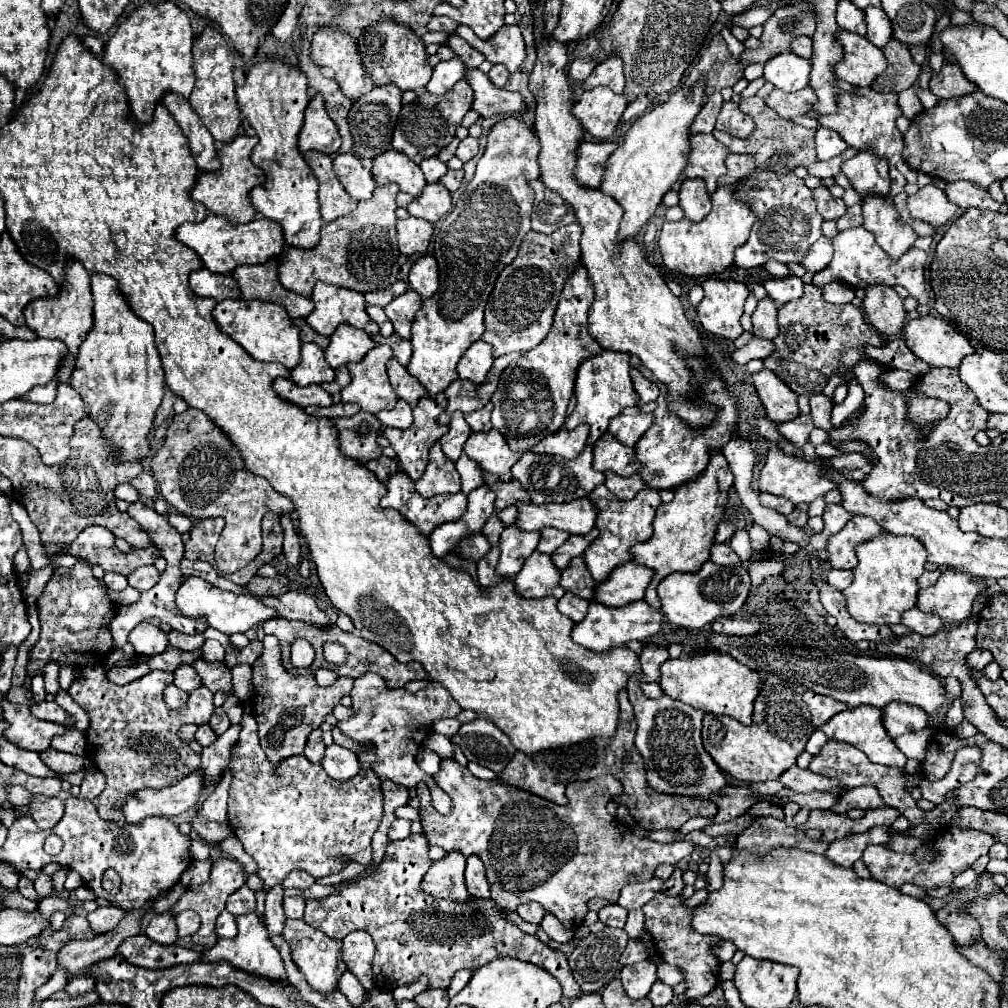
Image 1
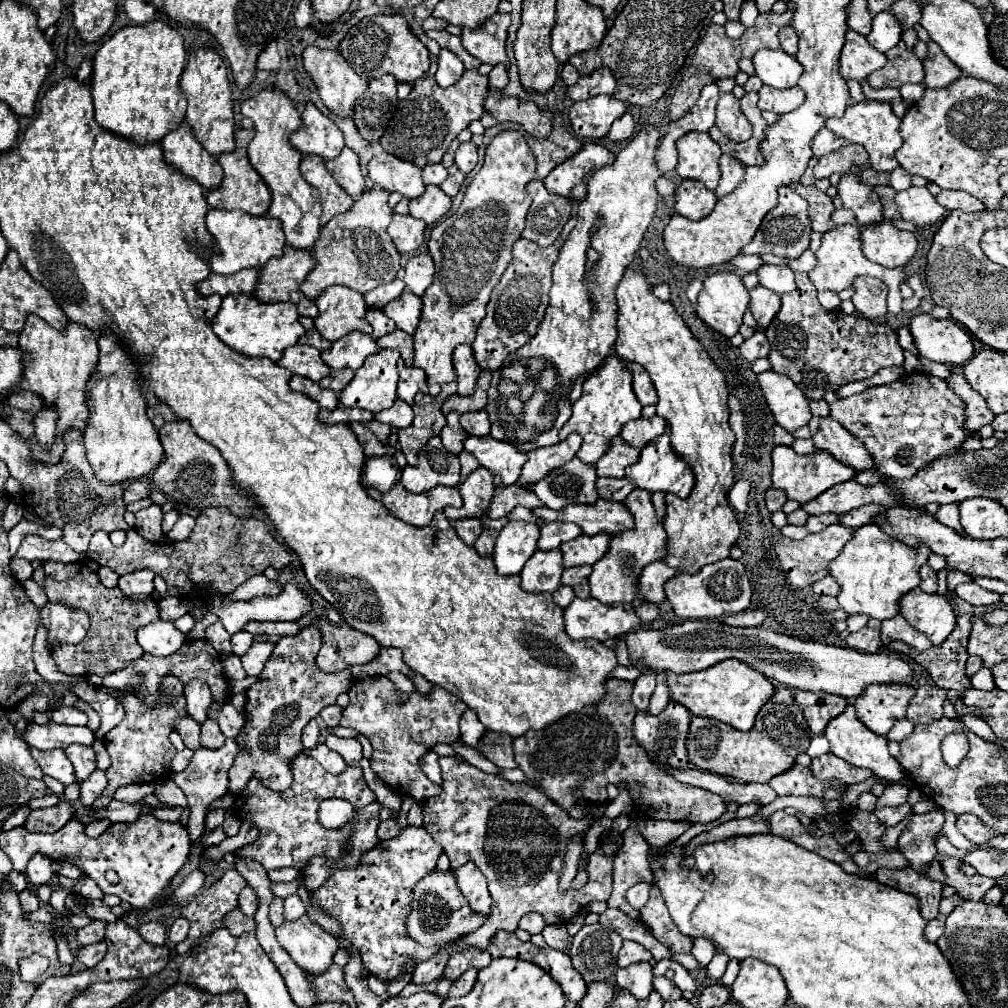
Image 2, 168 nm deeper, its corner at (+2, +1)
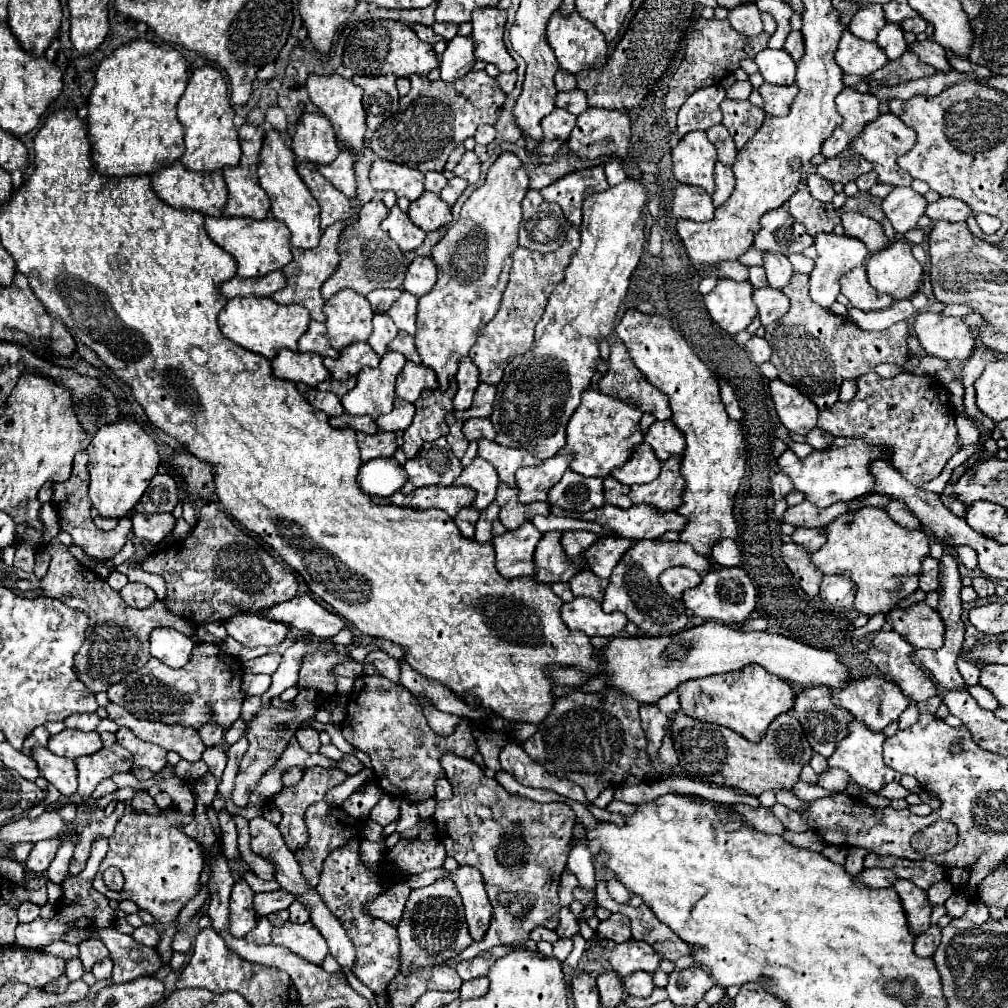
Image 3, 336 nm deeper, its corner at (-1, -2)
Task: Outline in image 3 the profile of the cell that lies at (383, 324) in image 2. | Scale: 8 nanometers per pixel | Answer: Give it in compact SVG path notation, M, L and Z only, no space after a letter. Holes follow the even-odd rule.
M376 314L374 316L374 332L372 332L368 344L374 348L374 352L378 356L382 356L396 334L398 334L398 328L392 322L392 318L388 314Z

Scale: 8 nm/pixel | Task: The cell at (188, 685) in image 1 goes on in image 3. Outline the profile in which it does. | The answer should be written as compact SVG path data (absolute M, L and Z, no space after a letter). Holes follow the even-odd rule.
M206 724L200 728L200 738L204 740L206 746L216 746L220 744L220 734L224 734L222 728L218 728L216 724Z

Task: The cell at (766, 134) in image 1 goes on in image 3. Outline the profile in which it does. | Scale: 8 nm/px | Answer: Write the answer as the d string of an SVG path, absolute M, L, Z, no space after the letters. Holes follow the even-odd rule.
M722 124L715 125L711 127L708 132L706 132L708 140L716 146L718 150L718 160L726 166L732 166L734 160L736 160L736 150L735 142L729 132Z

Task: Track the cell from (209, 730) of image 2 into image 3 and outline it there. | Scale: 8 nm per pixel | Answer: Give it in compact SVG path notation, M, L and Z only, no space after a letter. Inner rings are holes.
M206 748L202 760L208 764L208 768L214 774L216 782L220 782L222 780L222 772L226 768L226 752L224 752L224 748Z

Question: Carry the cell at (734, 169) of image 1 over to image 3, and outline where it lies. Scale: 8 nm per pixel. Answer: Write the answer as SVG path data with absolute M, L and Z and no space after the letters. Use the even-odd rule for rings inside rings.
M718 162L716 168L714 168L714 182L716 182L716 192L712 194L712 200L714 200L714 206L720 206L730 198L730 194L734 190L734 172L732 172L732 168Z

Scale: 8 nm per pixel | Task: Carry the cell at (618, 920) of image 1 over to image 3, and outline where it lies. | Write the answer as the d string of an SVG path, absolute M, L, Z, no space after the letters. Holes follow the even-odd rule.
M612 914L608 920L600 922L596 932L604 940L626 942L626 940L630 940L630 920L624 914Z

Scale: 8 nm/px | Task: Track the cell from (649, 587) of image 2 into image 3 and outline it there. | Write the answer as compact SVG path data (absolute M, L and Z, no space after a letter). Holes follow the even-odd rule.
M668 568L660 576L660 584L668 596L682 598L690 588L696 588L702 582L702 576L690 568Z

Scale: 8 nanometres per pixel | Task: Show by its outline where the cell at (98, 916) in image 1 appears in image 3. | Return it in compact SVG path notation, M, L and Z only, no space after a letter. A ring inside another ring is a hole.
M84 940L80 944L80 960L84 966L84 972L90 972L94 964L98 964L100 960L104 960L108 956L108 950L104 946L104 942L100 940Z

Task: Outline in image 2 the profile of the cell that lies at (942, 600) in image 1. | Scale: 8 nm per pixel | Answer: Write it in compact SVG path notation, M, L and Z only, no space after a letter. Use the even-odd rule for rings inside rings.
M919 587L901 597L899 611L917 631L925 633L933 645L945 641L945 637L957 625L957 613L947 595L925 593Z

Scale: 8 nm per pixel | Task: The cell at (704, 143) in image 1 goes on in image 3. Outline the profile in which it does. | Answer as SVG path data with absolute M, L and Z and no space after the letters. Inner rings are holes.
M688 132L672 148L672 172L680 184L692 184L714 192L716 148L704 132Z

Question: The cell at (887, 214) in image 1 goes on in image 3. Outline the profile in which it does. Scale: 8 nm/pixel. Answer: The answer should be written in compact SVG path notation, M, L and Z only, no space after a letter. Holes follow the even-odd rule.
M896 240L890 248L870 256L866 260L868 282L892 300L912 298L922 284L922 264L912 256L910 244L906 240Z

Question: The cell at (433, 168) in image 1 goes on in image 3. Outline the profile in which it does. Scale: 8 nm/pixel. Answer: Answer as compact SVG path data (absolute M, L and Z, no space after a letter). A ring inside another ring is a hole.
M428 172L428 174L426 174L426 182L424 182L424 186L426 186L428 192L440 194L440 190L446 186L446 182L448 182L448 180L444 178L442 172Z

